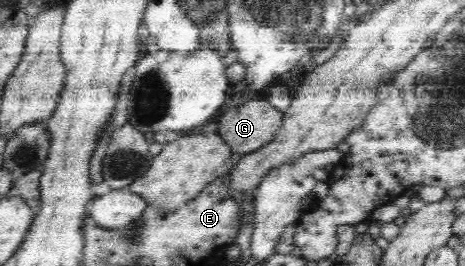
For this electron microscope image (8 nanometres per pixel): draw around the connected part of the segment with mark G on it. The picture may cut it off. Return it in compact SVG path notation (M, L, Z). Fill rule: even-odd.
M265 99L248 100L222 116L218 134L234 153L254 153L274 140L284 115Z

